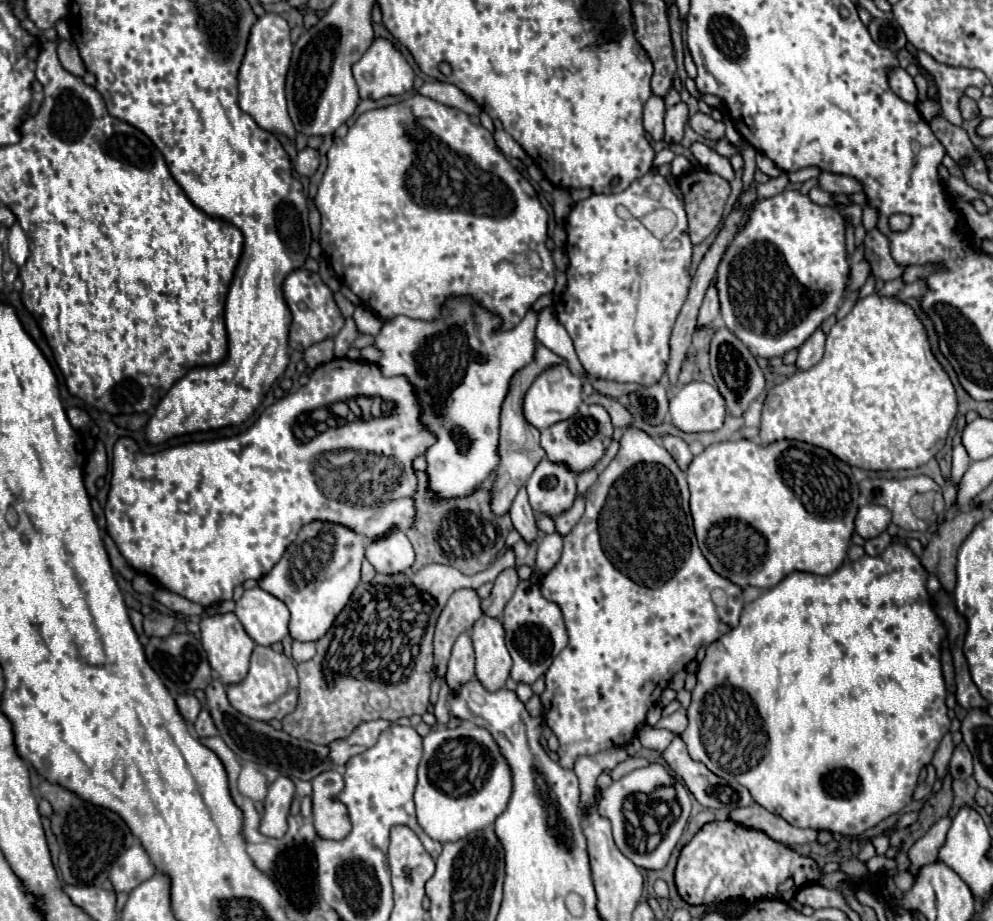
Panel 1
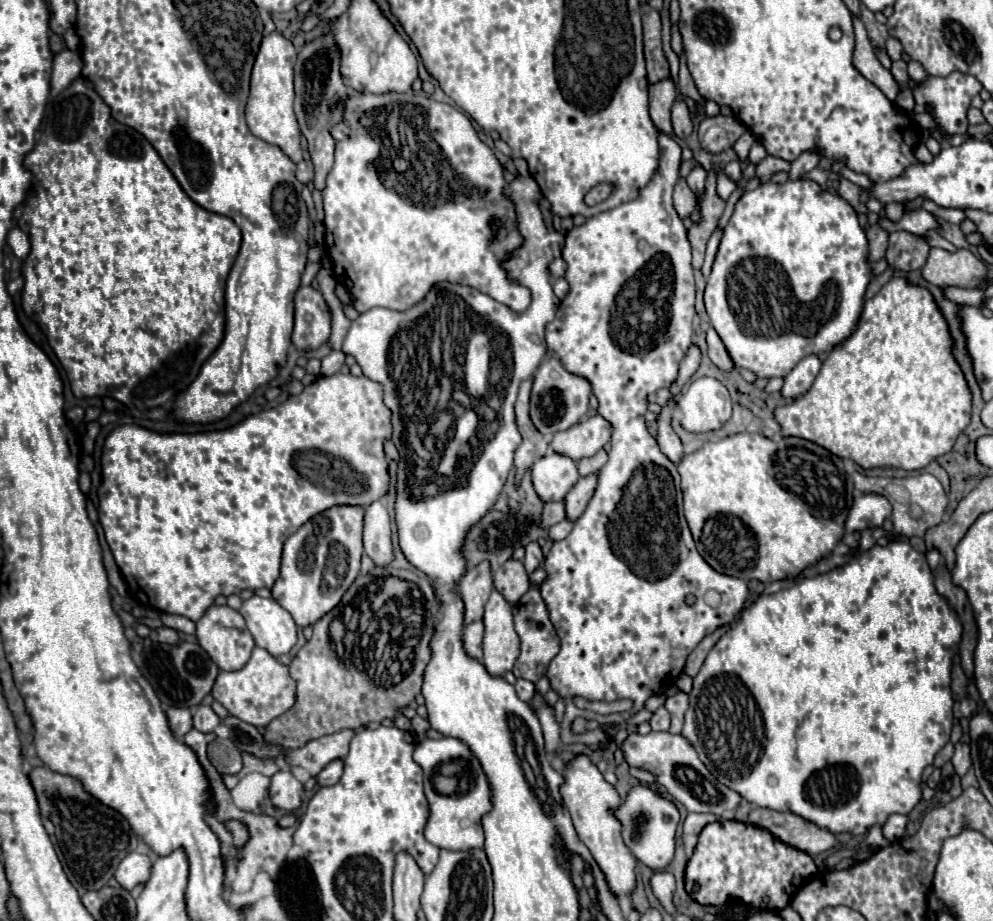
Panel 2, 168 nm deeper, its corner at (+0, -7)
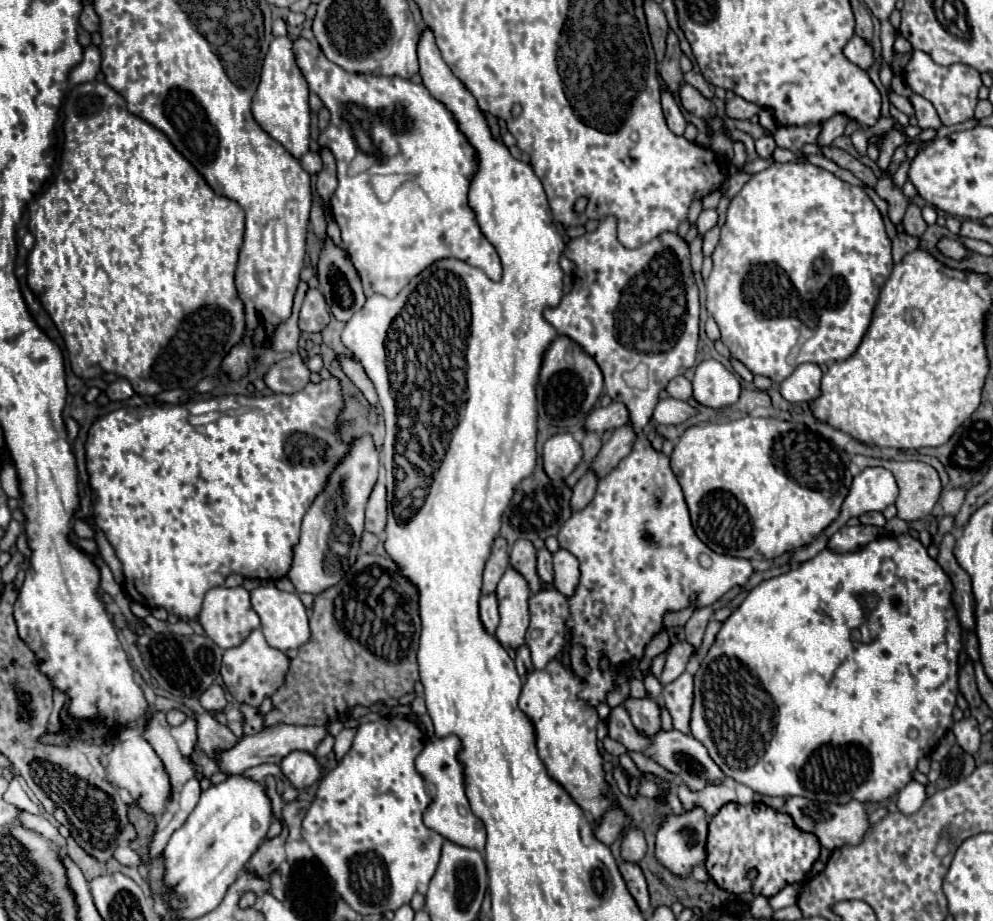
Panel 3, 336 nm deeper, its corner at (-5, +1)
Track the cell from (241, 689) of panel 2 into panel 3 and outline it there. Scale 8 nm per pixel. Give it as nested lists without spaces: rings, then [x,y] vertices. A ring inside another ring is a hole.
[[[253,630],[241,646],[225,650],[221,676],[223,676],[223,684],[227,692],[239,704],[249,704],[253,708],[259,708],[265,698],[273,696],[285,684],[287,670],[289,670],[289,658],[281,650],[271,648],[265,642],[265,636],[261,630]]]

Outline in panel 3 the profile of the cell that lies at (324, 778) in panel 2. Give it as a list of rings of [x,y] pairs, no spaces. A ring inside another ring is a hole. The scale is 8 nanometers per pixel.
[[[355,728],[341,730],[341,732],[335,736],[335,746],[333,746],[333,752],[335,752],[337,762],[341,762],[341,760],[343,760],[343,756],[345,756],[345,754],[351,750],[353,736],[355,736]]]

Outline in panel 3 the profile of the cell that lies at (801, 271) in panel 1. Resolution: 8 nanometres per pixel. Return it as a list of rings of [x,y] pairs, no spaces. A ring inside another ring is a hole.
[[[773,162],[767,170],[753,174],[747,180],[747,184],[741,188],[741,192],[729,204],[727,222],[721,226],[721,240],[713,252],[713,272],[707,280],[707,310],[715,318],[719,330],[721,330],[721,342],[731,350],[733,358],[743,362],[753,374],[767,376],[775,384],[779,384],[803,362],[815,362],[821,366],[821,364],[833,362],[833,360],[845,360],[855,352],[863,334],[867,332],[877,296],[879,296],[885,280],[889,278],[891,270],[893,270],[891,240],[885,234],[885,224],[881,218],[881,212],[877,210],[877,206],[871,202],[871,198],[865,194],[863,188],[851,186],[851,184],[839,180],[835,174],[831,174],[823,168],[817,168],[813,164]]]

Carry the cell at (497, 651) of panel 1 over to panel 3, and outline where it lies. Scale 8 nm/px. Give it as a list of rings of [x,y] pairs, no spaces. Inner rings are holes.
[[[507,568],[501,582],[497,584],[497,602],[499,602],[499,626],[495,632],[495,638],[505,646],[517,650],[525,642],[525,632],[529,626],[529,588],[525,578],[513,570]]]

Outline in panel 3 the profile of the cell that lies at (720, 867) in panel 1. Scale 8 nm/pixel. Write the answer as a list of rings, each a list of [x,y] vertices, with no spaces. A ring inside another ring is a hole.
[[[725,804],[709,822],[709,836],[705,846],[705,868],[711,876],[711,880],[725,892],[731,894],[761,894],[761,896],[775,896],[783,886],[797,884],[805,880],[805,874],[813,866],[813,862],[819,858],[821,846],[817,844],[817,838],[809,832],[801,832],[793,826],[793,820],[785,816],[783,812],[777,812],[765,804]],[[757,870],[757,878],[749,880],[747,872]]]

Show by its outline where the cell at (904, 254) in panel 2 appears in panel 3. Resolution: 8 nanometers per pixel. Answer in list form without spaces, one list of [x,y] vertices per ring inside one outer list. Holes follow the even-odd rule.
[[[909,204],[907,214],[905,214],[905,218],[903,218],[903,230],[905,230],[909,236],[915,236],[915,238],[923,236],[923,232],[927,230],[927,224],[925,224],[925,220],[923,220],[923,216],[921,216],[919,206]]]

